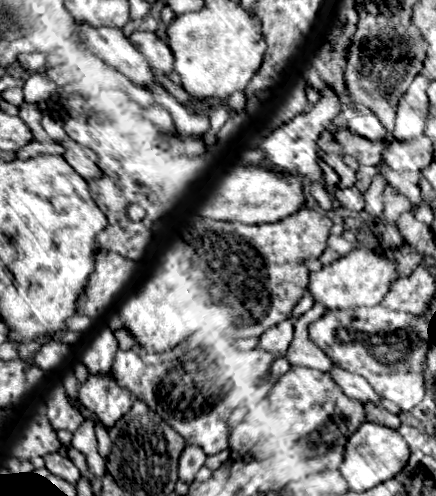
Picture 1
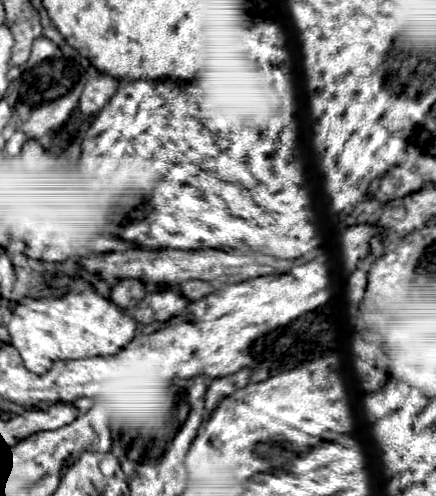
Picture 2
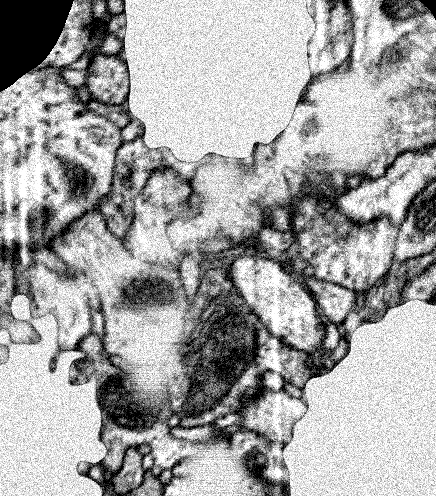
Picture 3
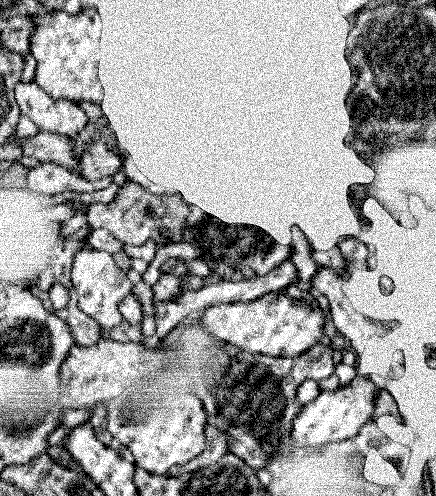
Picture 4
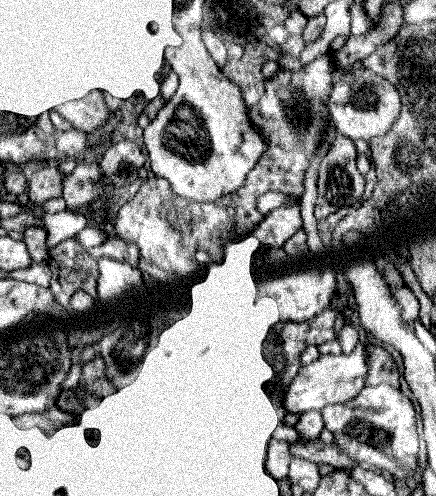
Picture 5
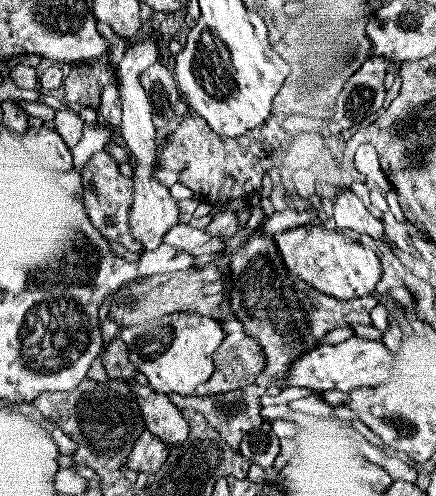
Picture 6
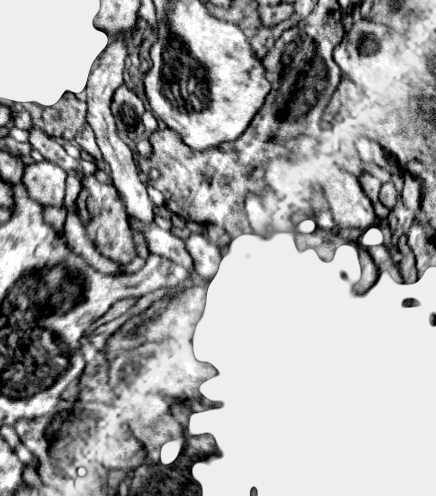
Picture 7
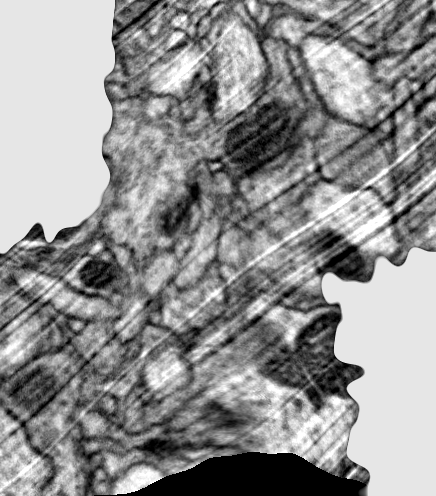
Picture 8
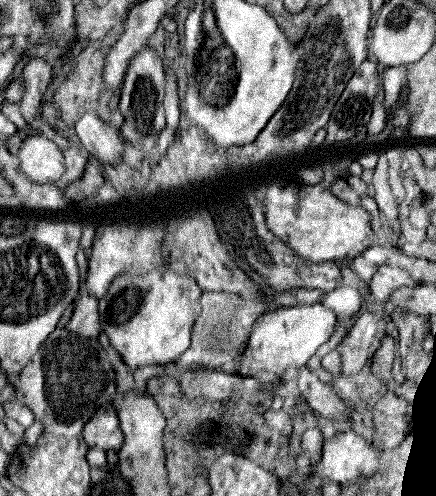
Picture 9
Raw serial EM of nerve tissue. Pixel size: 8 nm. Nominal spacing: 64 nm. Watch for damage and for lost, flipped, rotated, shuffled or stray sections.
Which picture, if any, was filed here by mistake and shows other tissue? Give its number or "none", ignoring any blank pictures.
2

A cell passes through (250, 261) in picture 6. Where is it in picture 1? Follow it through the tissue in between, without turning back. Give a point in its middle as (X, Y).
(245, 275)

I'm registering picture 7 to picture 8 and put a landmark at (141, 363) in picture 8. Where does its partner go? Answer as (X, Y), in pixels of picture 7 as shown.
(61, 158)

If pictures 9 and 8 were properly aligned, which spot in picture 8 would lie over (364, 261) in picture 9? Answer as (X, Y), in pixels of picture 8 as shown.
(257, 12)

